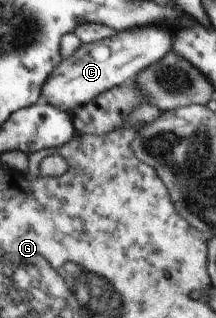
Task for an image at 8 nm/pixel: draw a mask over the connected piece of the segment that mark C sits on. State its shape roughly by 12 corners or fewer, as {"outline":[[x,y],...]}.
{"outline":[[165,26],[83,44],[42,96],[71,114],[173,49]]}

